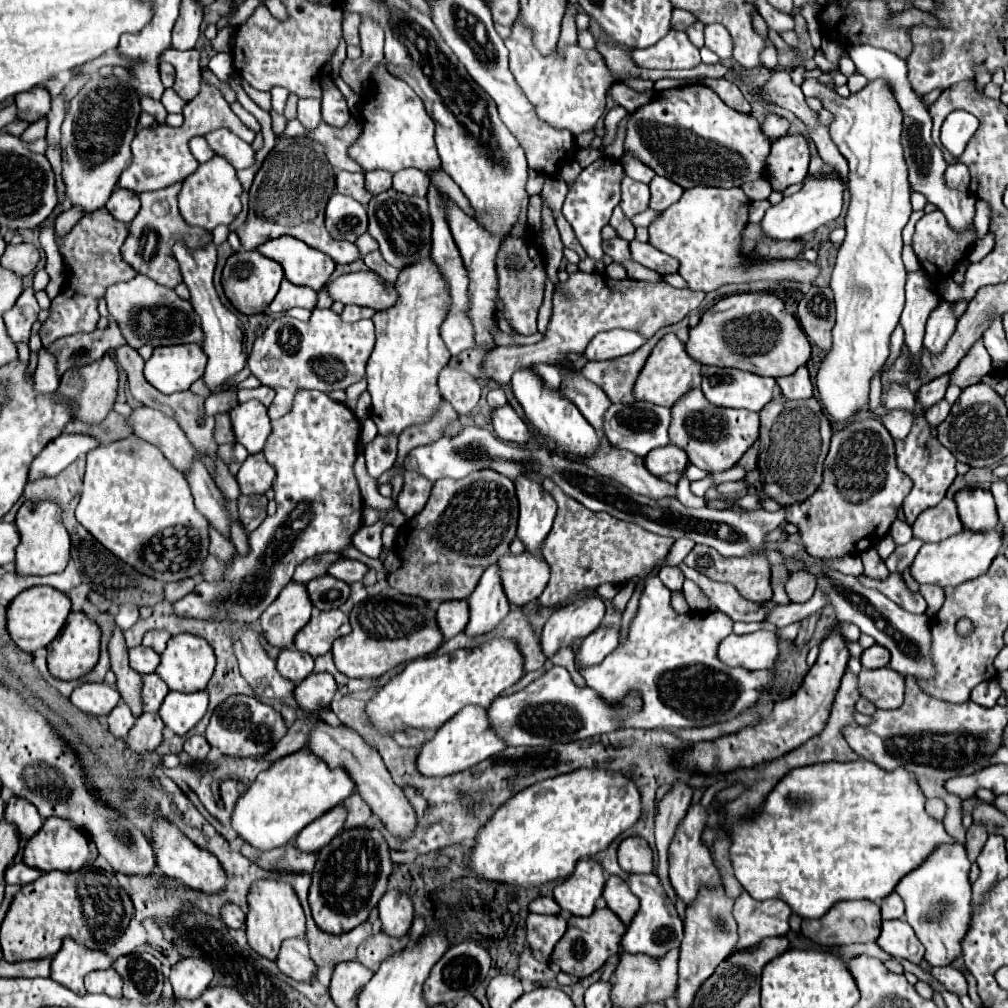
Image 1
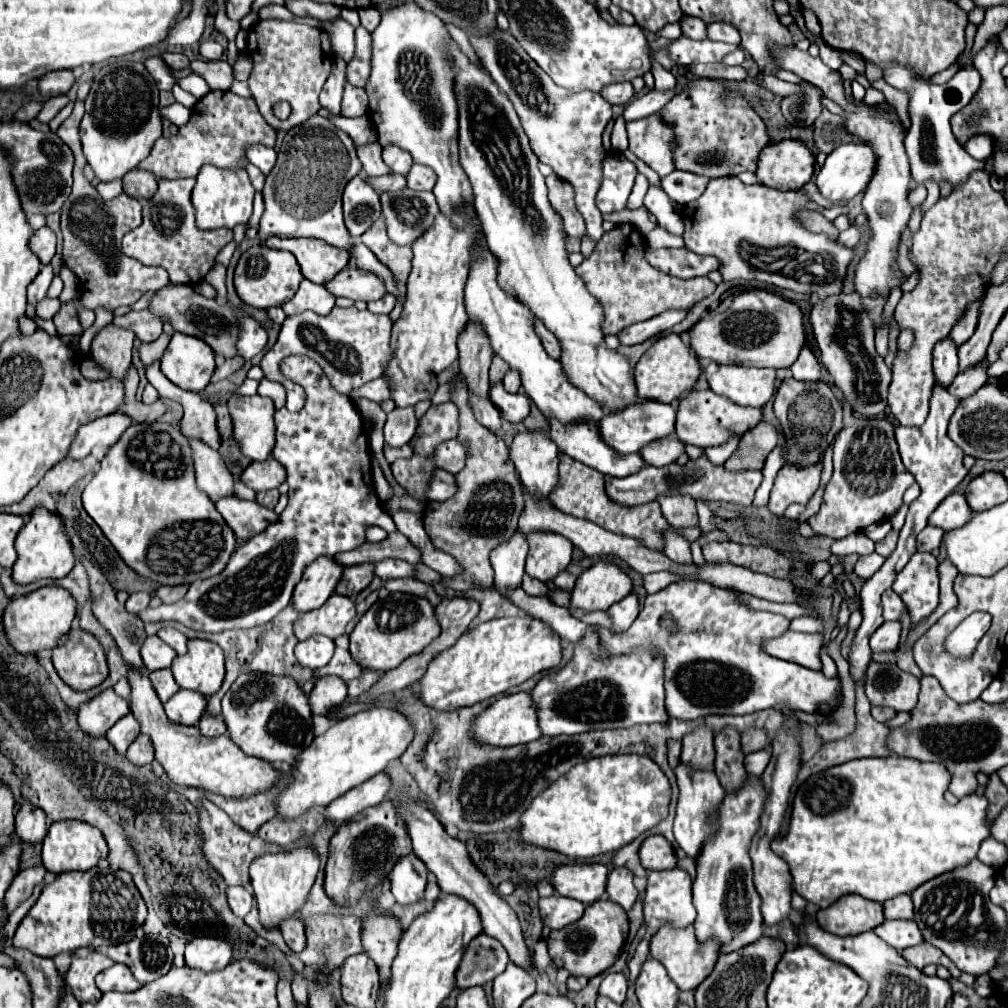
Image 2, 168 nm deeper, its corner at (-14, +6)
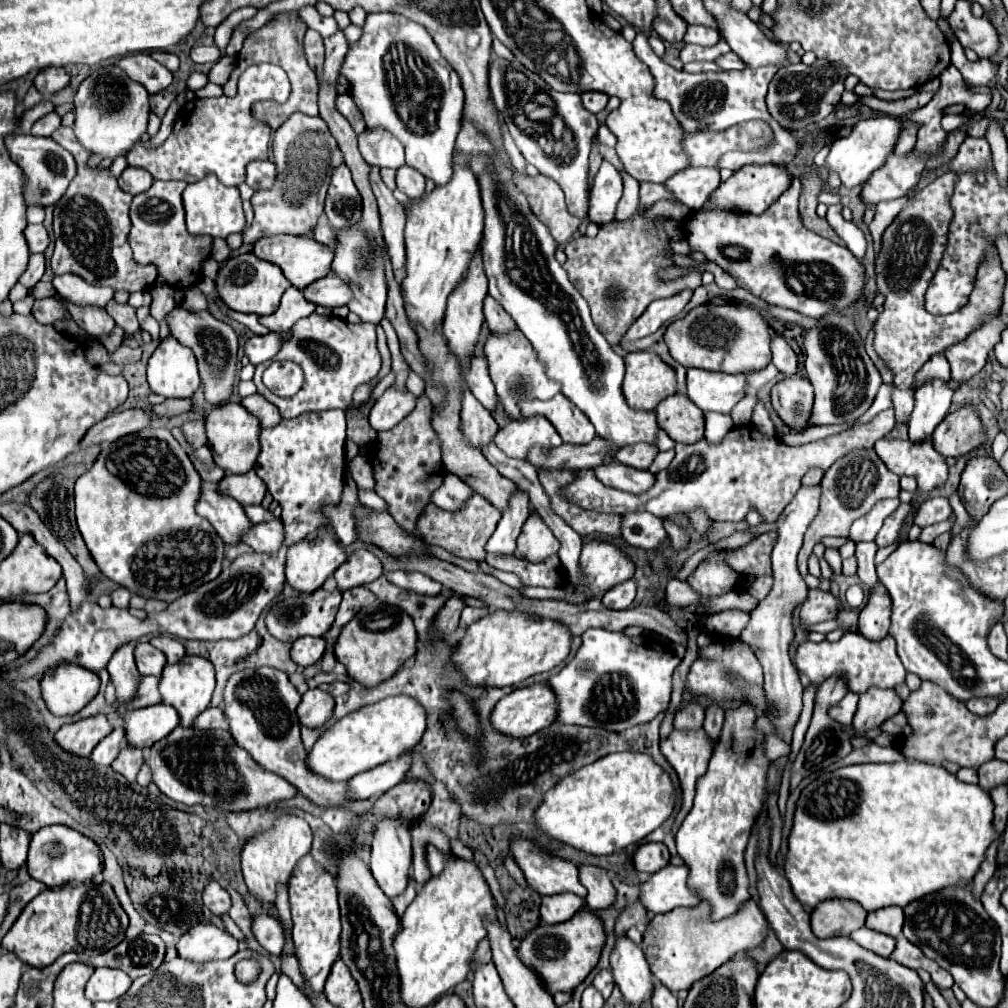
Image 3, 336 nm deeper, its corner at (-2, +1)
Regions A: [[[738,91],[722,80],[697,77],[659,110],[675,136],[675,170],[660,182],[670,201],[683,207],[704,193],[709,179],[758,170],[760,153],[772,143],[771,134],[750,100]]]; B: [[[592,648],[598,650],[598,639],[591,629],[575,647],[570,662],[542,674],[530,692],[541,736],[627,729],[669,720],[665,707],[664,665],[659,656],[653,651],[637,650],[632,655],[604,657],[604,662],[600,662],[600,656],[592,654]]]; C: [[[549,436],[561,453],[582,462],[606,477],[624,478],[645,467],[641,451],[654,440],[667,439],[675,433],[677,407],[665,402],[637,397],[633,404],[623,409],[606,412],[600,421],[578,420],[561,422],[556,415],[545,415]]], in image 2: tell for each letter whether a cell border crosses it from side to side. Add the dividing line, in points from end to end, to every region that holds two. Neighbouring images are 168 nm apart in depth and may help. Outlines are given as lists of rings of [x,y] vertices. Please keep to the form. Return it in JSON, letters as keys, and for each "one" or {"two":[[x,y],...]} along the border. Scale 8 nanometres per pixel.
{"A":{"two":[[675,169],[691,171],[708,179]]},"B":"one","C":{"two":[[599,421],[598,428],[604,440],[620,452],[639,453]]}}

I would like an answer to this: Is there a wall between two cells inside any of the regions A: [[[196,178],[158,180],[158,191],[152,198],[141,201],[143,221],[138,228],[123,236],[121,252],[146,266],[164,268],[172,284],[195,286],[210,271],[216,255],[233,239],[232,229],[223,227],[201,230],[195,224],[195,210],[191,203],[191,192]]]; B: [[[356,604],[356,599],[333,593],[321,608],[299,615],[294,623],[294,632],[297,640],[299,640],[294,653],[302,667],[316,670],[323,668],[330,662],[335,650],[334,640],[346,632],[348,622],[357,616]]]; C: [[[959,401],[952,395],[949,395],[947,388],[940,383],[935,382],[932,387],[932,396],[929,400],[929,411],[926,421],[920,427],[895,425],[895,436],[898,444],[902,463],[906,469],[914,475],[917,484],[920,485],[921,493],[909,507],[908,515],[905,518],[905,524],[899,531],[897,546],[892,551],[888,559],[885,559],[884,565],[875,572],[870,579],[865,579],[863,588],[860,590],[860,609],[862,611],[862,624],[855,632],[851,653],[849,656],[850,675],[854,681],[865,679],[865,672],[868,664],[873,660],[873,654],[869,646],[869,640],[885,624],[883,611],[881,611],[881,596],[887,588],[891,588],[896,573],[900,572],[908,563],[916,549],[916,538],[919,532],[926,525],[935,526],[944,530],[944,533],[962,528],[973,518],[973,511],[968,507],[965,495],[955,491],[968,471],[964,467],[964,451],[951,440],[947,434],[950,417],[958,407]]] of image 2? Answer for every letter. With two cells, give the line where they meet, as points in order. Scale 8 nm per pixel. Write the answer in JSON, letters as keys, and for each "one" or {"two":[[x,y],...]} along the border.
{"A":"one","B":{"two":[[299,641],[314,634],[326,635],[333,641]]},"C":{"two":[[955,491],[931,513],[927,518],[928,524]]}}

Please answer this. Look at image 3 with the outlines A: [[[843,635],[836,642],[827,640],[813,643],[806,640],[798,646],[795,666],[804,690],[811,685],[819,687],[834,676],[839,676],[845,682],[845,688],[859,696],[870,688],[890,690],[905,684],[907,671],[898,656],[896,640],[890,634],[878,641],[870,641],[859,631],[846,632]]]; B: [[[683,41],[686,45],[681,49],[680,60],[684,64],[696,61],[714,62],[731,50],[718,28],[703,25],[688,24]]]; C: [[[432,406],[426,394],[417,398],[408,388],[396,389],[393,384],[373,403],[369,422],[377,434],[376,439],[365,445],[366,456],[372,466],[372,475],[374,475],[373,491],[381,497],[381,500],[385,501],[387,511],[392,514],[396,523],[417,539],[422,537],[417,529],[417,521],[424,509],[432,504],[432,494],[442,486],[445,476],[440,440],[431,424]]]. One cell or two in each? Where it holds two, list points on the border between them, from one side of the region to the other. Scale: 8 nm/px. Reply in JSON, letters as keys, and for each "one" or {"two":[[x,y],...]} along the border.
{"A":"one","B":{"two":[[721,38],[709,46],[695,43],[686,44]]},"C":{"two":[[417,398],[415,406],[394,426],[377,432]]}}

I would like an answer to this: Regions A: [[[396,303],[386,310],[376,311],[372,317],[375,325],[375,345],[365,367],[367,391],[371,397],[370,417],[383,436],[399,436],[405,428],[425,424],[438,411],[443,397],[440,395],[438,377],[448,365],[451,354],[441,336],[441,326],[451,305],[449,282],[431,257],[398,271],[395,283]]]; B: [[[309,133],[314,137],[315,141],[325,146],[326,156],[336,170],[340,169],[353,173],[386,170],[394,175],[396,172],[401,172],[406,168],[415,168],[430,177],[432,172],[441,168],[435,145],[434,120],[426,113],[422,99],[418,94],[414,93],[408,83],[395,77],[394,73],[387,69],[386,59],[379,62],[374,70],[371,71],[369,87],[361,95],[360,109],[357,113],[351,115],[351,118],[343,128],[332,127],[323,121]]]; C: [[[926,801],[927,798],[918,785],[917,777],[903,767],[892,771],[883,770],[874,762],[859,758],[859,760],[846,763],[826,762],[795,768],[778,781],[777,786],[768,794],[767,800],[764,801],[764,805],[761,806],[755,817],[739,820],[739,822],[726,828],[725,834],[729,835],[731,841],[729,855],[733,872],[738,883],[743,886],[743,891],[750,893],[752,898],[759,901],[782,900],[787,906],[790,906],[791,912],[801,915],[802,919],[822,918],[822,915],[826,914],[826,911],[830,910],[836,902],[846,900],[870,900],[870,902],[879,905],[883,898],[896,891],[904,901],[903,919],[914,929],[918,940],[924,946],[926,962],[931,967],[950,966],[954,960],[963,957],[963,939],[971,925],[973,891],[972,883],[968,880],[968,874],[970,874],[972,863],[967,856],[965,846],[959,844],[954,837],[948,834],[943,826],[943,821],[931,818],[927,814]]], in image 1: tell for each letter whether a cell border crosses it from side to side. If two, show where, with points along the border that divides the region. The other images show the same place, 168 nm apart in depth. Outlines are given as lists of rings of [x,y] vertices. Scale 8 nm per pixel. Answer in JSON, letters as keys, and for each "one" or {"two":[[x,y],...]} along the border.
{"A":"one","B":{"two":[[357,113],[361,119],[362,129],[358,137],[348,148],[348,152],[364,172]]},"C":{"two":[[956,841],[940,844],[895,886],[895,890]]}}

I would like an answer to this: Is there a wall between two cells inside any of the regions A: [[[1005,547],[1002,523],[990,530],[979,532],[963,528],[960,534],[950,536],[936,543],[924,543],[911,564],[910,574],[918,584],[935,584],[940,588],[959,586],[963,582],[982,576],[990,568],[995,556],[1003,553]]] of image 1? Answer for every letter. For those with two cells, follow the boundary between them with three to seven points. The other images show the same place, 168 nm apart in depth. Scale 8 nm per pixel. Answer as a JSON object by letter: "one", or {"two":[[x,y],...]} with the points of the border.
{"A":"one"}

